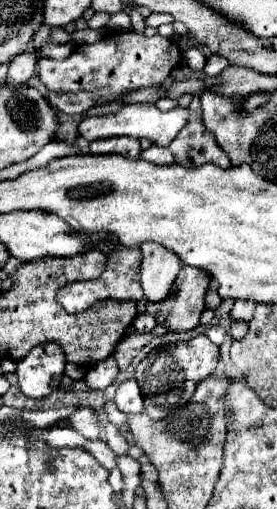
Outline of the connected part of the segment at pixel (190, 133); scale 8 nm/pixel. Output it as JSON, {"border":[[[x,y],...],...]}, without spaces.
{"border":[[[193,97],[189,107],[189,123],[181,129],[181,133],[169,145],[175,161],[185,167],[197,167],[205,163],[213,163],[221,169],[229,169],[229,157],[221,153],[213,135],[205,129],[201,121],[201,105],[199,97]]]}

